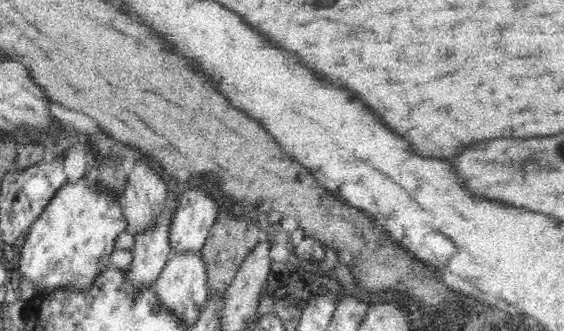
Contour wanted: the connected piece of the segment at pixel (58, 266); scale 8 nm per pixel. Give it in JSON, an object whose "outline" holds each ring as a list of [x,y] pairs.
{"outline":[[[94,174],[81,176],[76,180],[65,180],[45,206],[43,213],[30,225],[26,241],[21,250],[18,275],[31,280],[43,293],[53,288],[82,288],[90,286],[98,275],[111,265],[111,253],[117,248],[117,239],[127,232],[129,218],[125,216],[122,194],[115,188],[105,186]]]}

